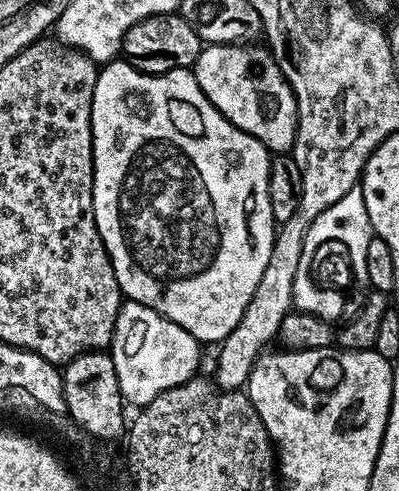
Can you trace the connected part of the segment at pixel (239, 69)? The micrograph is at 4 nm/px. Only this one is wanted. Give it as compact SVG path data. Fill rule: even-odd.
M258 43L206 45L192 72L204 95L236 128L264 143L271 154L293 150L298 126L296 99L269 48Z

